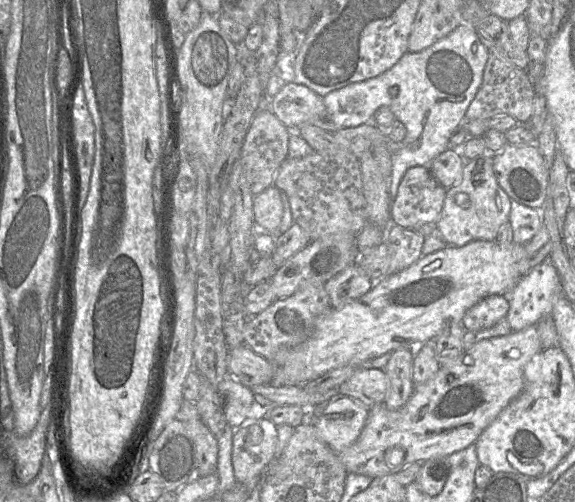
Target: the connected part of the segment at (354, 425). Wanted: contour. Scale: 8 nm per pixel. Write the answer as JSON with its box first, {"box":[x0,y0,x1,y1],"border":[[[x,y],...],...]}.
{"box":[315,396,368,453],"border":[[[338,396],[326,403],[315,427],[322,440],[334,452],[340,453],[358,439],[368,412],[368,408],[351,397]]]}

